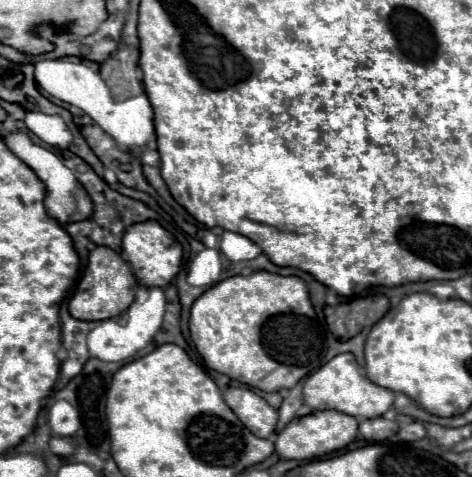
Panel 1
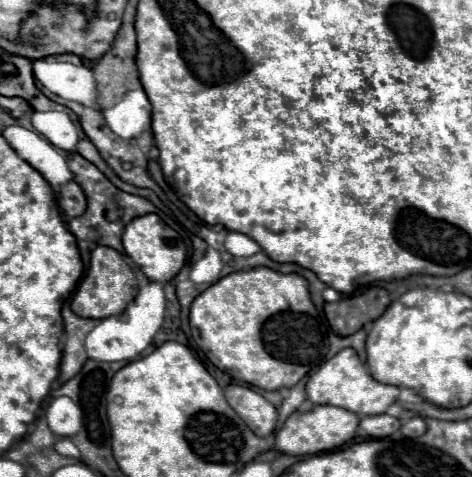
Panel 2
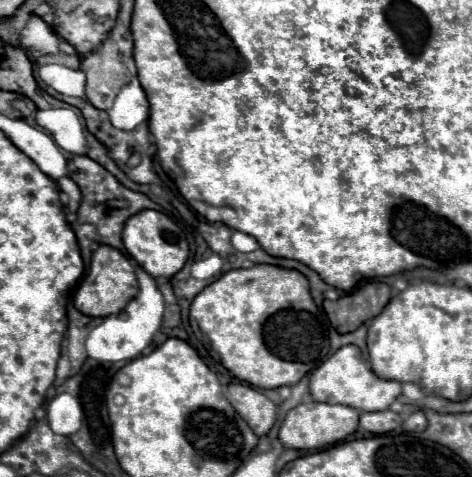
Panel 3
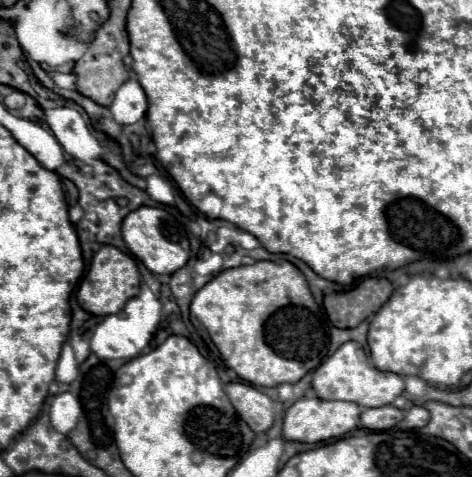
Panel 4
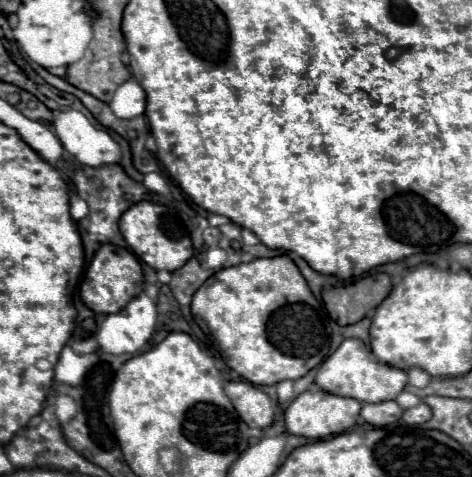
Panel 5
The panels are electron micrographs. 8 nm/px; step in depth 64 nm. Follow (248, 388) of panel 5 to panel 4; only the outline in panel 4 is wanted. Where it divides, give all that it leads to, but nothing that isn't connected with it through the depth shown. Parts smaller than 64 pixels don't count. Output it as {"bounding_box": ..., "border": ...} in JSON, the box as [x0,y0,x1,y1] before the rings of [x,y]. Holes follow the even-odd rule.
{"bounding_box":[224,382,274,432],"border":[[[228,382],[224,386],[226,396],[236,408],[238,416],[254,430],[266,432],[274,422],[274,402],[246,382]]]}

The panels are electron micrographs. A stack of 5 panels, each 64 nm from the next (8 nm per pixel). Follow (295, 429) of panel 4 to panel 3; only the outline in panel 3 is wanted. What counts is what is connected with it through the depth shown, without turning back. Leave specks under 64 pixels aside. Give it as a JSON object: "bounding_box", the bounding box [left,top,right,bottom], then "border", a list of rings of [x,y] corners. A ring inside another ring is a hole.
{"bounding_box":[280,402,360,450],"border":[[[304,402],[292,408],[280,428],[280,442],[286,448],[302,448],[302,450],[320,450],[332,446],[336,442],[346,440],[358,428],[360,412],[352,406],[344,404],[324,404],[324,402]]]}

